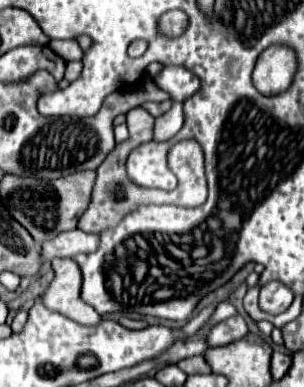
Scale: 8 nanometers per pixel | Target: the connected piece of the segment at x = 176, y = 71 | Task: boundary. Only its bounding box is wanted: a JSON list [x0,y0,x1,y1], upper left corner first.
[155,67,201,101]

